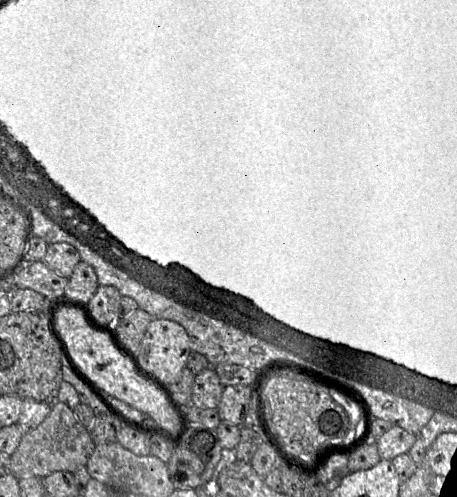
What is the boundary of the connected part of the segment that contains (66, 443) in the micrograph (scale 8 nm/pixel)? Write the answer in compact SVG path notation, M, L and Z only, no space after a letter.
M54 401L48 416L34 429L24 433L11 455L10 473L17 478L41 477L56 471L74 472L86 464L96 444L88 428L76 417L73 408L61 401Z

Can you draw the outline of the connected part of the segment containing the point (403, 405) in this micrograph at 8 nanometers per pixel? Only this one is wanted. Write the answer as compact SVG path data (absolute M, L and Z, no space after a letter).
M376 389L376 397L379 406L386 407L386 414L380 413L380 419L387 420L412 434L418 435L434 414L431 409L414 401L394 398L381 390Z

